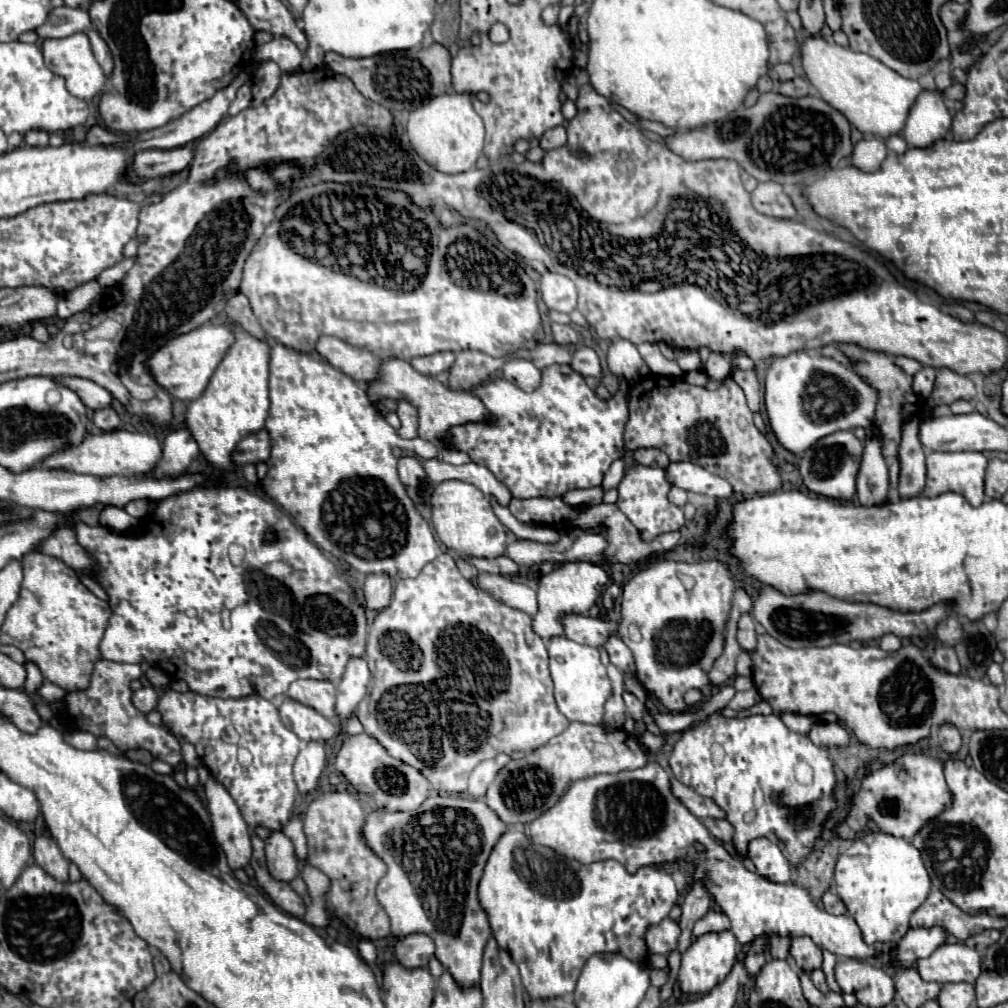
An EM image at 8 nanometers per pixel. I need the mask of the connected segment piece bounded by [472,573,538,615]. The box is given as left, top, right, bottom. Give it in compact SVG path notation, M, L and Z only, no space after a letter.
M480 573L472 581L480 589L490 591L502 603L516 607L528 615L534 615L538 609L536 591L522 581L510 581L510 577L500 577L500 575L490 575L490 573Z

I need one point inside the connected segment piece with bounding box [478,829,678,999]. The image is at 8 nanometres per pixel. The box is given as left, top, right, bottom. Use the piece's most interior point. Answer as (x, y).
(552, 913)

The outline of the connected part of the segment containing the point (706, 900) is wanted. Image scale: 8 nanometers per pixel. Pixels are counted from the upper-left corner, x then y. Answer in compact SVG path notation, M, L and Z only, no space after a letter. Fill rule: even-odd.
M698 879L692 885L692 889L686 895L686 901L682 905L682 919L680 919L682 933L680 933L680 941L678 941L678 951L680 953L684 953L690 947L692 927L700 917L704 917L708 913L708 909L710 909L710 893L706 889L704 879Z

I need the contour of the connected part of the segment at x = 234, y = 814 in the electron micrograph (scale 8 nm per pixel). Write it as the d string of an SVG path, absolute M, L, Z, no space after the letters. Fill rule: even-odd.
M204 767L198 769L202 783L206 787L208 797L208 811L212 817L214 837L220 843L222 851L228 857L230 869L246 867L252 855L250 831L246 821L242 819L234 799L228 795L224 785L220 785Z

